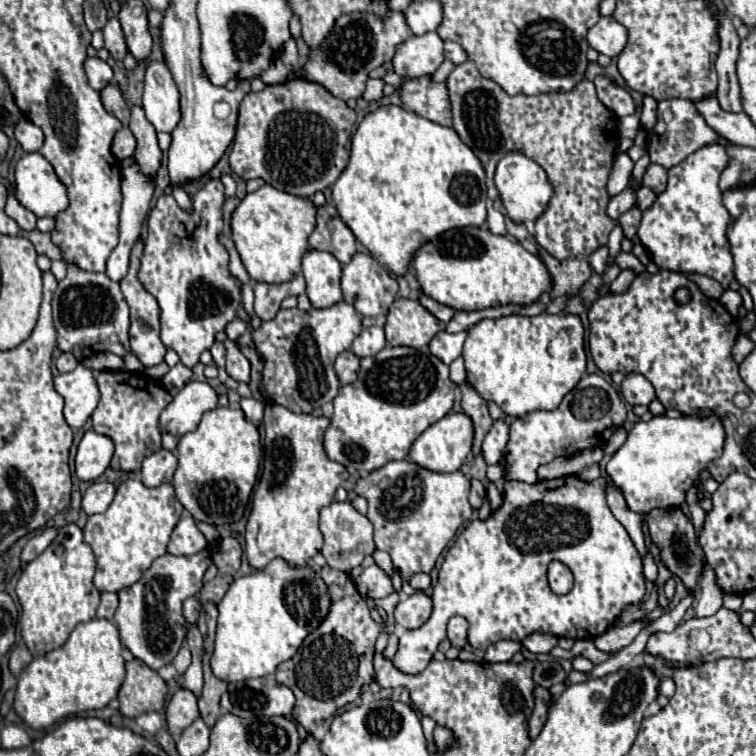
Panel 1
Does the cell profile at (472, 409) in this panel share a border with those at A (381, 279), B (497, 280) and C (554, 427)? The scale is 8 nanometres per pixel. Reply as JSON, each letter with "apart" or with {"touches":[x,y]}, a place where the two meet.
{"A":"apart","B":"apart","C":"apart"}

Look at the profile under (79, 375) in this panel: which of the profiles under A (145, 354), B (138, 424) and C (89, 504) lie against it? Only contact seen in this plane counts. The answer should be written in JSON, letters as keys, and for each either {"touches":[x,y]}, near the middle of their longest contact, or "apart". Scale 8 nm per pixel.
{"A":"apart","B":{"touches":[99,395]},"C":"apart"}

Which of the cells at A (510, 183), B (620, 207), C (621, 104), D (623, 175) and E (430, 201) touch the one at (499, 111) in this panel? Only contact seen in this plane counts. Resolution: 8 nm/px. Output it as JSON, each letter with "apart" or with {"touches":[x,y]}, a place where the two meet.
{"A":{"touches":[538,164]},"B":{"touches":[606,213]},"C":{"touches":[602,103]},"D":{"touches":[608,176]},"E":{"touches":[477,159]}}

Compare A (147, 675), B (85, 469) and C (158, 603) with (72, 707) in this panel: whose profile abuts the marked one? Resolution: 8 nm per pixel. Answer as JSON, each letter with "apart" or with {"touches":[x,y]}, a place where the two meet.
{"A":{"touches":[122,681]},"B":"apart","C":{"touches":[118,632]}}

